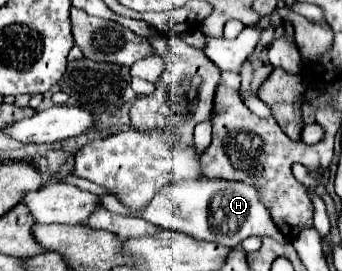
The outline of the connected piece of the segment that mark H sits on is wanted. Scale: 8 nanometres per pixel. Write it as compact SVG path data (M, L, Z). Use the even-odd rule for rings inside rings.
M202 177L200 181L180 181L180 185L168 185L156 193L156 197L140 211L128 209L126 205L120 205L120 201L114 195L102 195L102 205L114 213L126 215L126 217L142 217L150 223L156 223L162 229L180 231L196 239L204 241L216 241L226 247L236 247L240 241L244 241L250 235L268 235L282 245L288 245L290 241L276 229L272 217L268 217L266 205L260 201L260 193L252 189L252 185L244 185L242 181L224 181L224 179L208 179Z

